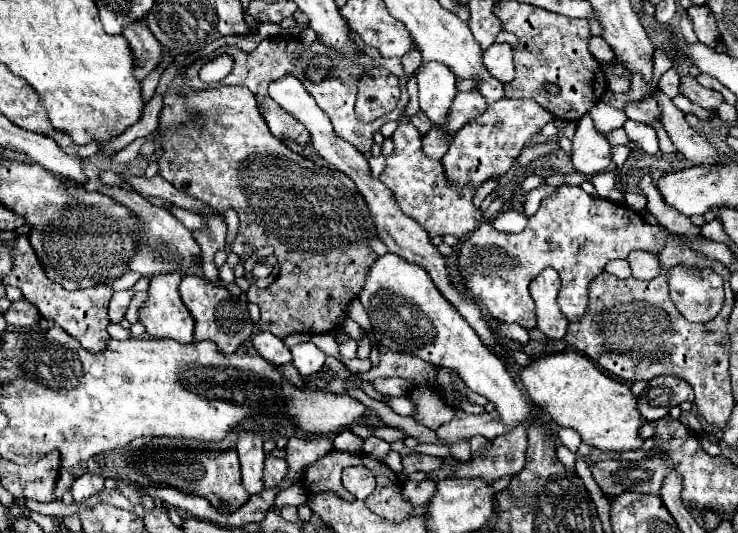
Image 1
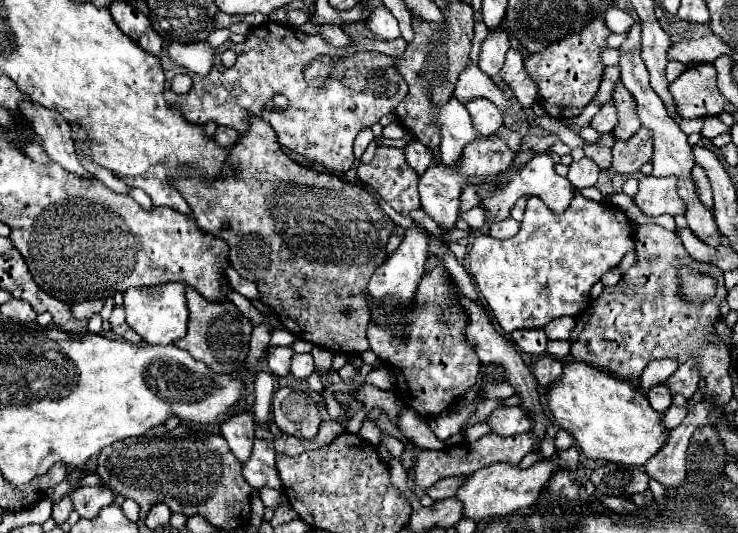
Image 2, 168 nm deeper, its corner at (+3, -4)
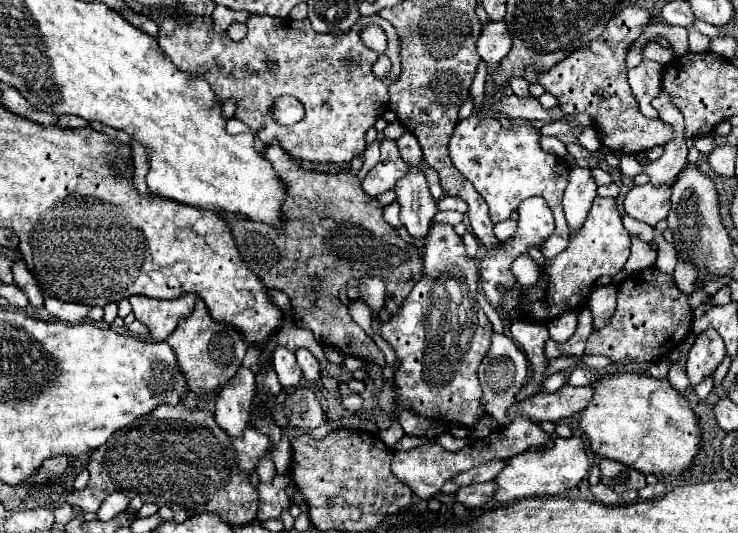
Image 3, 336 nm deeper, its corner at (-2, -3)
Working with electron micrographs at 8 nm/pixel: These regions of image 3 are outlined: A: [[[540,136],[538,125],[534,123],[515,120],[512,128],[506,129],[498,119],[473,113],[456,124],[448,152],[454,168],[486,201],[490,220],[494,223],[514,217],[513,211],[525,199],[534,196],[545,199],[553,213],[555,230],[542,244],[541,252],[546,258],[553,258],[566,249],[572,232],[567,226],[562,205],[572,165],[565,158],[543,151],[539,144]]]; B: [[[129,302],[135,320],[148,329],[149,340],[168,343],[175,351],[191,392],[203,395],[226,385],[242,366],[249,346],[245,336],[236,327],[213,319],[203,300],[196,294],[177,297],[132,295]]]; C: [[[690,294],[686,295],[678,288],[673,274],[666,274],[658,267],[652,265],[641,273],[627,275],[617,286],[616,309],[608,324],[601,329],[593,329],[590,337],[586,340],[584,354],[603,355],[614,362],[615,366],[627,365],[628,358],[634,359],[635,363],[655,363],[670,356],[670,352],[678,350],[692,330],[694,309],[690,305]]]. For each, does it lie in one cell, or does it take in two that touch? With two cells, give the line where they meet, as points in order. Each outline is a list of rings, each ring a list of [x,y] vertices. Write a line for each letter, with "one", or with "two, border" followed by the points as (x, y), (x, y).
A: one
B: two, border (197, 298), (194, 301), (192, 312), (169, 335), (165, 342)
C: one

